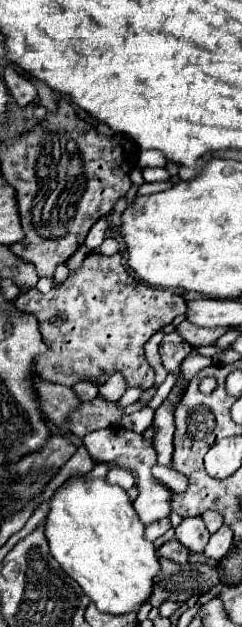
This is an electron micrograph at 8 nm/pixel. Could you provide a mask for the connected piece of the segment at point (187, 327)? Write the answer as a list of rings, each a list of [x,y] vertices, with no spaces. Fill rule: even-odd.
[[[184,320],[176,330],[192,344],[192,346],[212,346],[224,332],[226,328],[198,328],[192,322]]]

